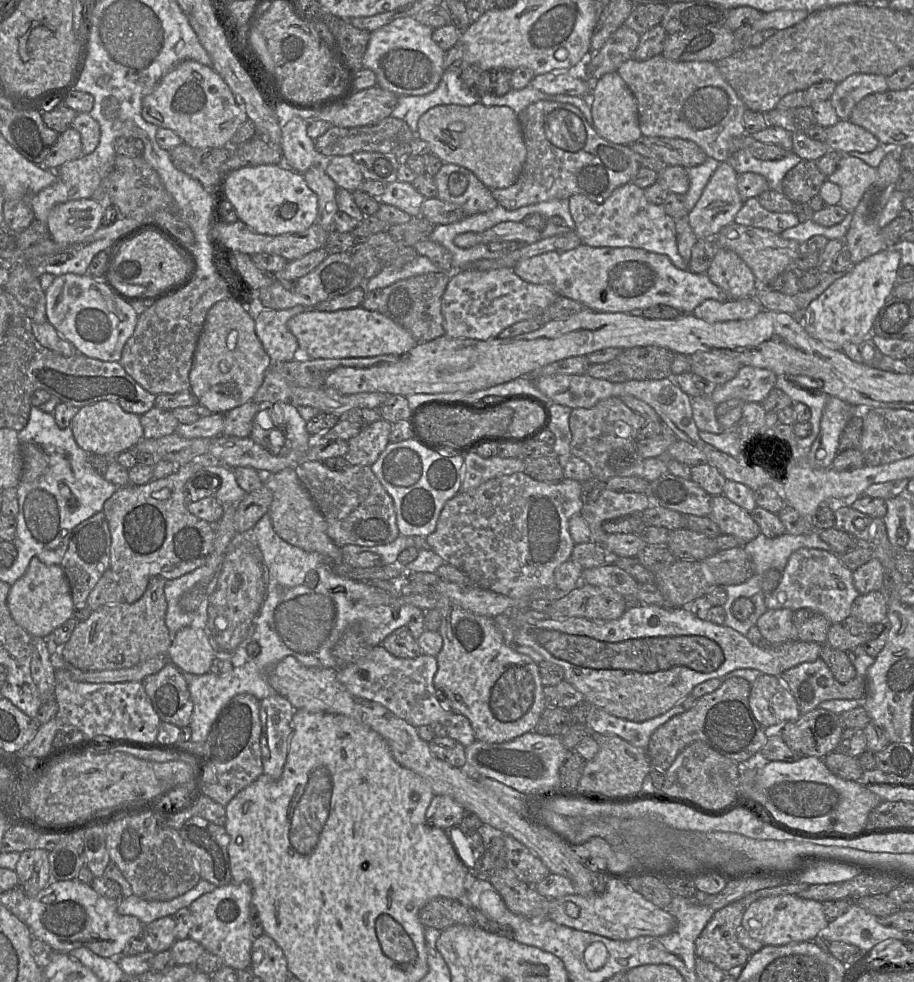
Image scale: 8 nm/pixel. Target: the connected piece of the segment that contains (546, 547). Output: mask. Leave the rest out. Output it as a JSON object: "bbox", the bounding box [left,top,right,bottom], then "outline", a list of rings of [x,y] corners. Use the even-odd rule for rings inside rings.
{"bbox":[425,472,583,601],"outline":[[[525,472],[498,476],[484,482],[475,489],[467,492],[459,492],[453,498],[448,500],[441,511],[435,531],[425,539],[432,551],[439,555],[444,562],[465,573],[473,585],[508,596],[515,600],[531,601],[532,592],[541,588],[554,587],[555,570],[562,563],[570,559],[575,543],[569,532],[569,520],[573,515],[580,514],[583,505],[581,500],[581,483],[576,480],[564,478],[557,483],[548,483],[537,481]]]}

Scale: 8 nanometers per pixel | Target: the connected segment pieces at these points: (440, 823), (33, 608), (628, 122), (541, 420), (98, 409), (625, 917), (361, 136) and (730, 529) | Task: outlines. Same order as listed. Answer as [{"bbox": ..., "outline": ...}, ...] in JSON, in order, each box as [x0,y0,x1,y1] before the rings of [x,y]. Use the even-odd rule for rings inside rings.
[{"bbox":[425,795,464,832],"outline":[[[434,795],[425,814],[426,823],[449,832],[450,828],[460,825],[464,811],[450,796]]]},{"bbox":[7,557,74,639],"outline":[[[37,557],[30,560],[27,571],[10,588],[7,606],[14,621],[32,637],[46,639],[74,612],[71,589],[60,565],[46,565]]]},{"bbox":[592,72,641,144],"outline":[[[617,72],[607,73],[593,82],[592,87],[593,127],[604,139],[615,144],[632,144],[641,140],[637,100]]]},{"bbox":[508,401,546,440],"outline":[[[513,401],[509,405],[514,410],[508,434],[517,440],[525,440],[539,432],[546,423],[545,410],[530,401]]]},{"bbox":[70,401,144,456],"outline":[[[99,401],[80,408],[70,428],[78,446],[89,455],[117,456],[144,438],[140,416],[125,412],[117,403],[110,401]]]},{"bbox":[548,878,676,940],"outline":[[[608,878],[602,894],[585,897],[577,893],[550,899],[548,919],[576,930],[601,935],[612,940],[631,940],[639,936],[662,936],[676,927],[675,918],[634,891],[627,882]]]},{"bbox":[314,116,414,161],"outline":[[[389,116],[375,125],[354,128],[331,126],[322,136],[315,140],[314,146],[316,151],[326,158],[347,156],[366,151],[393,154],[400,161],[403,161],[411,154],[410,143],[413,137],[414,134],[405,121]]]},{"bbox":[708,494,760,545],"outline":[[[723,494],[711,497],[708,517],[718,525],[721,534],[735,537],[740,545],[750,542],[760,533],[751,514]]]}]

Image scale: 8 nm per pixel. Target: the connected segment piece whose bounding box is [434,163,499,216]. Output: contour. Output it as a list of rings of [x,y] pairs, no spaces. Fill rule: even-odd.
[[[445,163],[434,178],[437,198],[460,206],[466,216],[488,212],[499,204],[491,189],[464,167]]]

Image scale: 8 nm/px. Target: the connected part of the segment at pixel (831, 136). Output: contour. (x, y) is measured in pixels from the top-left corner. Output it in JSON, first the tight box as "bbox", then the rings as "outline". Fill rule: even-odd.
{"bbox":[826,120,879,153],"outline":[[[839,120],[835,125],[826,128],[826,144],[830,150],[868,153],[879,144],[879,140],[871,132],[853,124],[850,120]]]}

